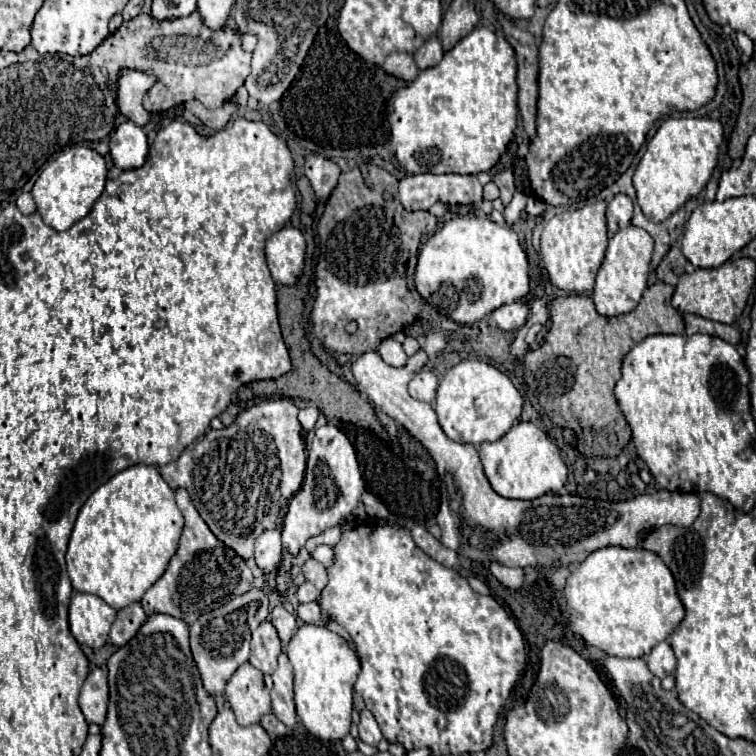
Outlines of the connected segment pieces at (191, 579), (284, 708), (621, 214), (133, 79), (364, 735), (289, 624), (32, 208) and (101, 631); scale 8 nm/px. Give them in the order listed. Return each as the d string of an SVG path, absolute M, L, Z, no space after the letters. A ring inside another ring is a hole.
M184 488L176 490L176 504L186 520L180 534L180 544L162 578L144 594L142 608L146 610L146 614L162 612L174 618L186 618L188 624L194 624L200 614L208 614L230 598L250 590L254 576L246 566L246 560L210 532Z
M286 654L278 656L278 668L272 674L274 688L272 688L272 710L274 714L286 724L296 724L296 708L294 708L294 690L292 690L292 666Z
M616 194L608 204L608 236L614 236L618 230L630 226L632 220L632 200L626 194Z
M122 68L120 78L116 80L116 106L122 116L136 122L138 126L144 126L150 122L150 112L144 110L142 100L148 94L148 90L158 82L154 74L146 74L142 70L134 68Z
M362 710L360 712L360 724L358 724L358 730L360 730L360 740L366 742L366 744L372 744L372 746L378 746L378 742L382 740L382 732L372 716L370 710Z
M276 606L276 608L272 610L270 618L272 618L274 628L278 630L280 640L290 640L292 634L296 632L296 628L298 628L298 626L296 626L296 616L290 614L284 606Z
M20 194L18 200L16 200L16 204L18 204L18 208L20 208L22 214L32 214L32 212L36 212L36 204L34 204L34 200L32 200L30 194Z
M74 592L68 608L70 632L80 646L102 648L108 642L110 626L116 618L116 610L94 594Z

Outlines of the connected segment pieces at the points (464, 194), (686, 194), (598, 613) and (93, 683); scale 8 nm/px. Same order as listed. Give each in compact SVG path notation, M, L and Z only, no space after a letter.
M418 174L400 180L400 202L406 210L428 210L434 202L476 204L480 200L482 186L470 174Z
M668 118L652 136L634 172L634 190L646 218L662 222L684 202L696 196L710 180L718 162L718 146L724 138L722 124L710 118Z
M608 546L590 554L582 564L578 564L566 586L564 586L564 626L578 636L586 646L594 646L608 656L616 658L642 658L646 656L658 642L668 640L674 628L684 618L684 606L674 590L674 578L666 564L648 550L626 550L618 546Z
M92 668L78 698L80 710L88 722L102 724L108 708L108 684L106 668Z

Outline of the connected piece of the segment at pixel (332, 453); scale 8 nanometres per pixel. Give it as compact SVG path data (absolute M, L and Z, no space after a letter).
M326 424L322 428L316 428L316 436L308 452L308 464L306 464L306 476L302 488L290 500L282 524L284 548L296 554L310 536L316 536L326 528L340 524L346 516L350 516L356 510L362 492L364 492L364 480L352 442L336 426Z

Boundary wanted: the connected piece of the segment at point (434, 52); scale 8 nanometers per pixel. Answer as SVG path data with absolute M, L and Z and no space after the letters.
M430 36L416 52L414 52L414 60L418 64L420 70L424 68L430 68L430 66L436 66L440 60L442 60L442 42L438 40L438 36Z

